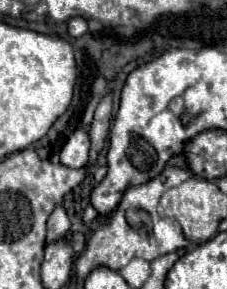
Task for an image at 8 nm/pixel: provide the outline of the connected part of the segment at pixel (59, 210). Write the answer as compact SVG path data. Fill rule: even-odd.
M58 204L47 222L47 244L63 238L69 230L71 230L71 222L62 204Z

